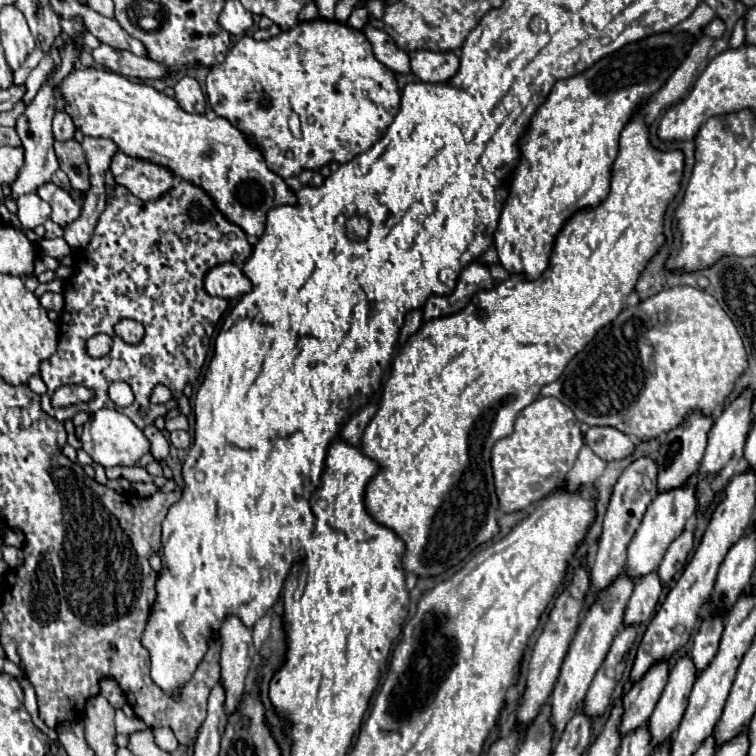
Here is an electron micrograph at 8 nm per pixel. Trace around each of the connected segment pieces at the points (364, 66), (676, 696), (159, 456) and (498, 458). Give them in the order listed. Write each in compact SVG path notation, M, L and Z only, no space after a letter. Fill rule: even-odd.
M315 18L315 20L309 20L309 22L299 22L295 28L287 30L287 32L281 32L277 34L275 38L269 38L269 40L263 40L263 42L257 42L253 40L251 36L243 36L229 52L227 52L227 58L225 62L217 64L215 68L209 70L209 76L207 76L207 98L209 98L209 106L213 108L213 112L225 120L229 120L237 130L241 130L247 138L247 142L251 146L255 146L265 162L267 162L267 168L271 172L275 172L277 176L281 176L283 180L287 178L293 178L293 176L299 176L303 170L319 170L321 166L329 164L329 162L339 162L339 164L345 164L347 160L353 160L357 154L365 152L367 148L371 148L381 136L383 132L387 130L387 126L393 122L393 118L397 116L399 112L399 88L397 88L397 82L395 82L395 76L393 72L383 66L379 60L375 60L373 52L371 52L371 44L367 44L367 38L363 36L361 30L355 30L351 26L345 26L345 24L339 24L339 22L329 22L329 20L323 20L323 18ZM297 112L301 116L301 122L303 122L303 138L293 138L291 132L289 132L289 126L287 126L287 120L289 116Z
M691 656L677 660L647 726L651 734L651 748L659 748L677 730L687 708L687 698L691 694L695 678L697 674L695 666L691 664Z
M151 424L151 426L145 426L143 432L145 432L145 436L147 436L149 442L151 442L151 454L153 454L153 458L155 458L157 462L165 460L167 454L169 454L169 442L167 442L167 438L163 436L163 432L157 430L153 424Z
M541 396L525 410L521 410L515 420L515 432L495 442L491 450L491 468L499 510L507 514L527 510L543 496L547 496L571 470L581 446L581 422L563 402Z

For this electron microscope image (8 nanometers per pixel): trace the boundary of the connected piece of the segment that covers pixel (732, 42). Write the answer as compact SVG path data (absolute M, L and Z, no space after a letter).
M742 18L735 25L729 40L729 45L731 48L738 48L744 43L744 40L745 40L744 23L745 23L745 20L743 20Z

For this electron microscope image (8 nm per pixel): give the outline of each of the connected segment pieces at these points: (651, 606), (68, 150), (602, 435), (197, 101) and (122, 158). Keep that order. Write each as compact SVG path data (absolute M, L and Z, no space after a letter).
M657 572L643 576L643 580L635 584L635 590L627 602L623 626L639 626L647 622L655 612L659 594L661 594L661 582Z
M71 138L71 140L55 140L55 154L59 158L61 170L69 176L69 182L79 186L81 192L87 192L89 188L89 168L85 160L85 152L81 144Z
M593 426L585 434L585 444L605 462L623 460L635 450L635 444L627 434L605 426Z
M183 76L175 84L175 100L185 112L199 112L203 114L205 110L205 96L199 86L199 82L193 76Z
M117 152L111 162L111 172L117 184L129 188L141 200L155 200L171 190L175 176L169 168L153 164L149 160L133 158Z

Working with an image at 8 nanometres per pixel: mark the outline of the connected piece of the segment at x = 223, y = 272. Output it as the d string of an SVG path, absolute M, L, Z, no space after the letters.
M219 264L213 266L207 274L205 274L205 290L211 296L219 296L225 300L231 298L239 298L247 292L251 292L251 280L247 280L247 276L243 274L241 268L237 268L235 264Z

